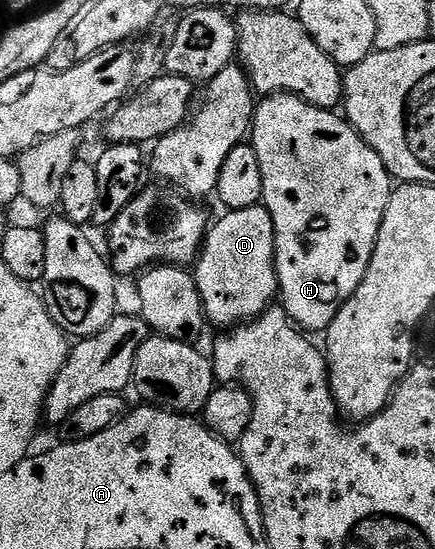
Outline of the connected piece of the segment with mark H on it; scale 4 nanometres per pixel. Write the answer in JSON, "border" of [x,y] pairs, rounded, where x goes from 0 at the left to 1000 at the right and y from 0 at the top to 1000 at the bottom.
{"border":[[[660,169],[618,173],[591,186],[589,211],[579,215],[579,237],[575,240],[575,266],[584,271],[584,279],[593,279],[593,301],[602,308],[602,352],[607,353],[602,370],[625,390],[630,417],[634,419],[634,503],[644,514],[639,545],[655,570],[662,572],[662,579],[683,596],[708,607],[720,607],[717,603],[752,605],[768,577],[786,563],[786,556],[795,556],[795,548],[818,532],[823,519],[832,519],[864,452],[869,424],[878,417],[883,390],[897,373],[897,359],[906,346],[906,328],[892,317],[878,286],[869,286],[864,273],[811,235],[807,224],[793,220],[779,208],[772,211],[772,208],[770,200],[713,191],[699,180],[687,180],[683,173]]]}

